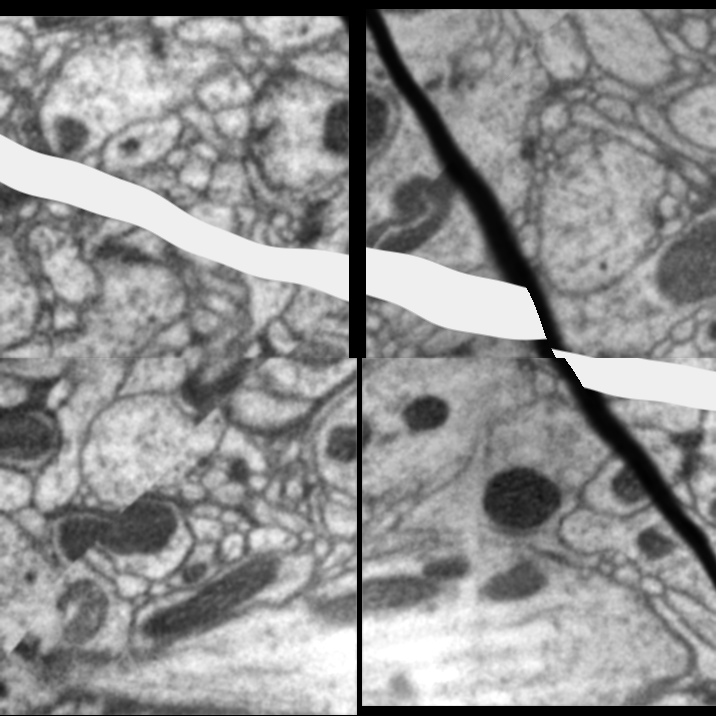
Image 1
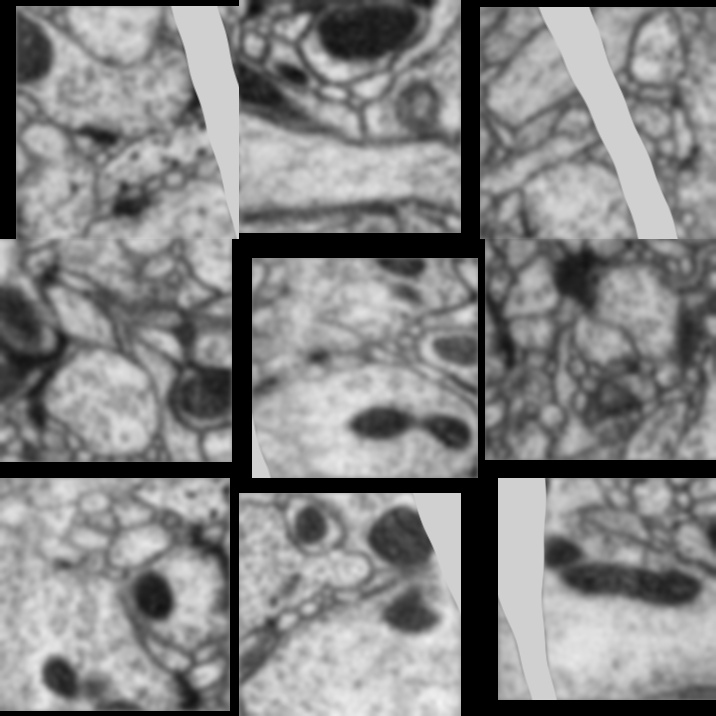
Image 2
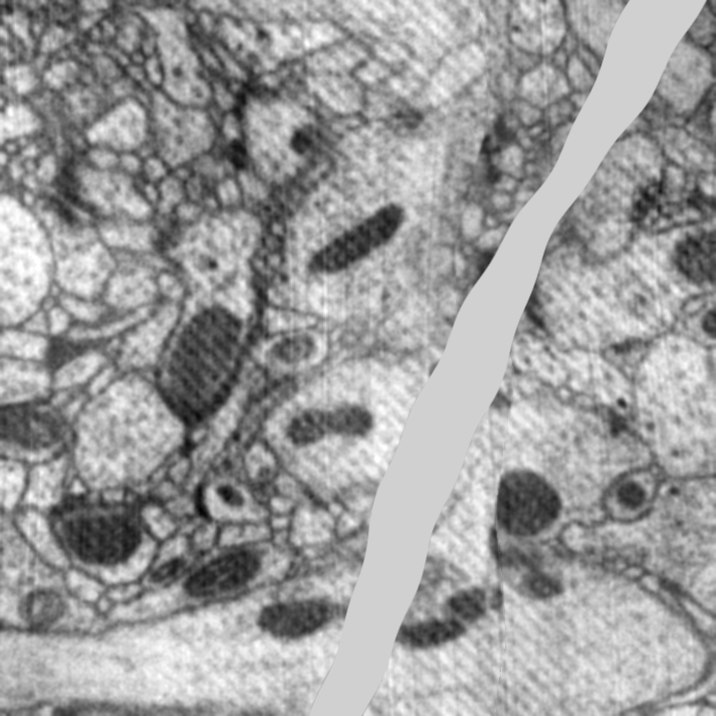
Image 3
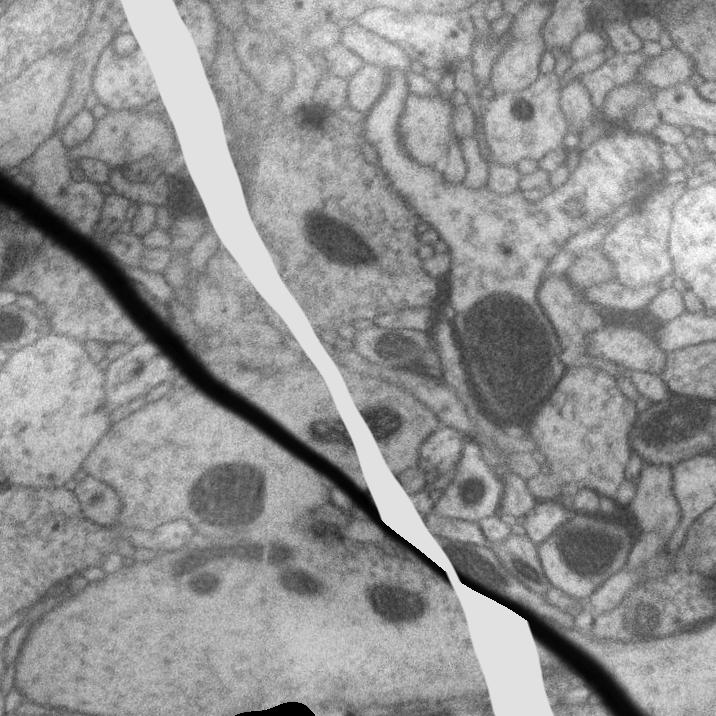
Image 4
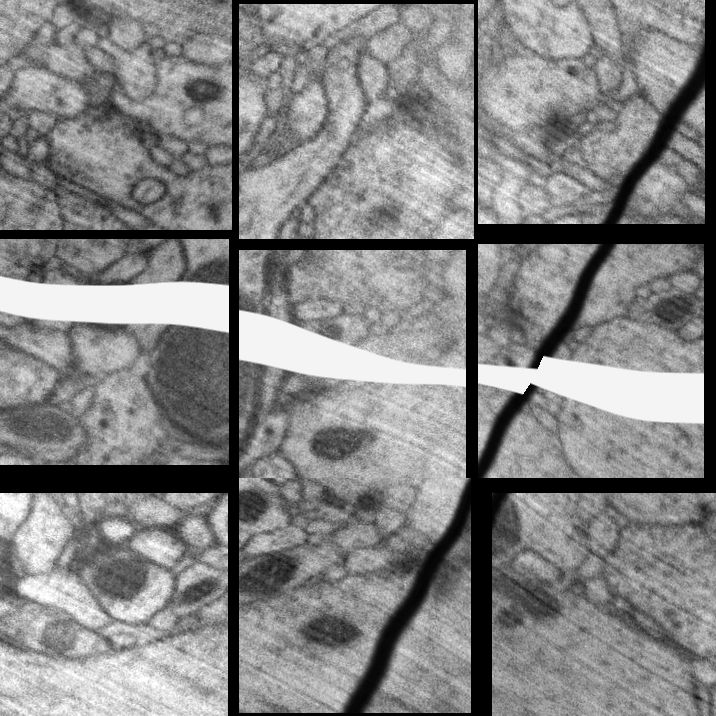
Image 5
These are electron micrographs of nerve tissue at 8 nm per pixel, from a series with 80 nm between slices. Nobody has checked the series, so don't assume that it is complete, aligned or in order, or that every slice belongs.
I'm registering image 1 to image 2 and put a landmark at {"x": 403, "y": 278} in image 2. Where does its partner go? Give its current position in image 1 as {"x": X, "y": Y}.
{"x": 405, "y": 225}

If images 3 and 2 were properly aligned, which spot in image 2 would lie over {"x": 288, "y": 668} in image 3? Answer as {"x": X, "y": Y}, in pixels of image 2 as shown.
{"x": 672, "y": 638}

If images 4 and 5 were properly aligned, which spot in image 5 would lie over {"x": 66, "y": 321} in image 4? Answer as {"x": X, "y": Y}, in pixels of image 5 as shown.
{"x": 619, "y": 306}

